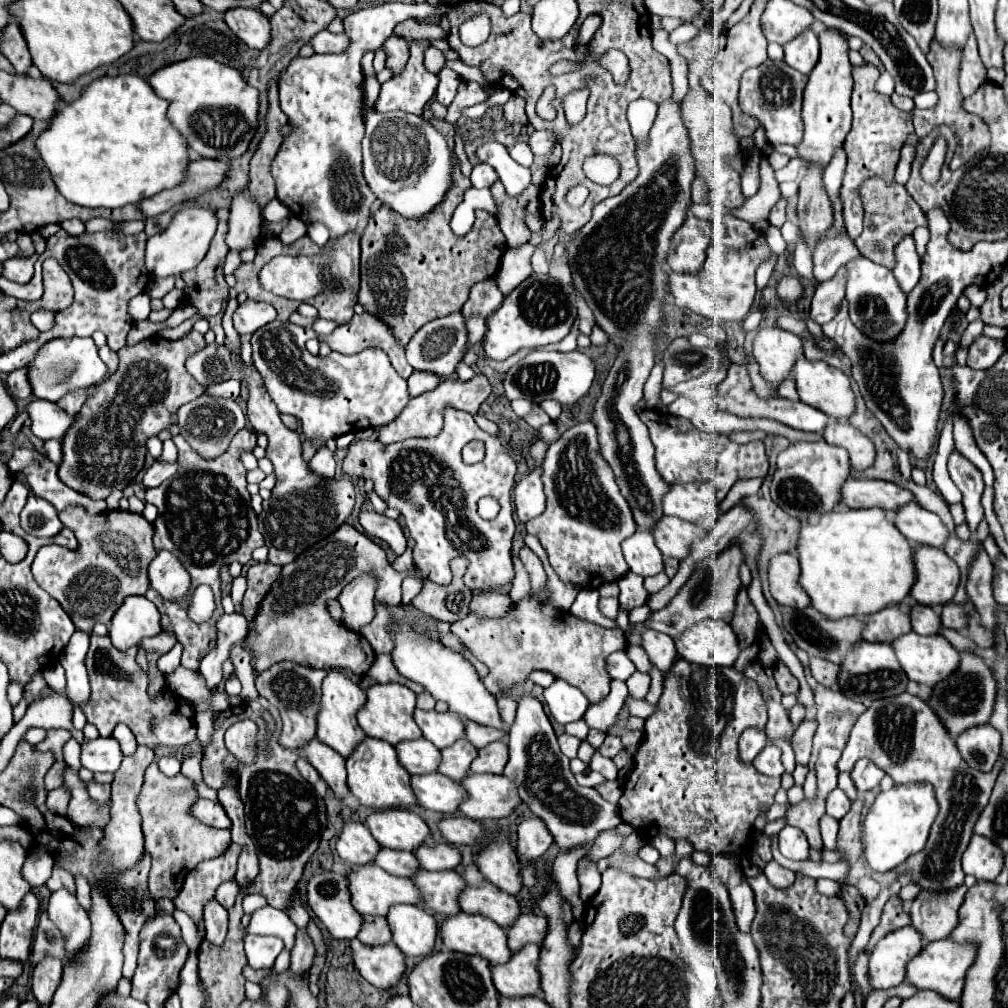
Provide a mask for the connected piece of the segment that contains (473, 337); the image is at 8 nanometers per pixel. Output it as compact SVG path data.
M473 316L466 322L468 331L468 349L471 348L477 342L483 340L487 331L486 318L482 316Z

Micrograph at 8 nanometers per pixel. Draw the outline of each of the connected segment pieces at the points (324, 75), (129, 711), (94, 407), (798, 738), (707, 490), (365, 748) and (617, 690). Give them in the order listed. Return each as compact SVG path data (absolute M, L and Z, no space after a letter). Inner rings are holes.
M385 2L369 8L361 8L343 18L345 34L349 36L349 48L339 54L313 54L309 58L293 58L287 70L279 78L281 110L289 122L297 128L289 140L281 144L281 150L273 162L273 178L277 180L277 198L301 220L323 222L331 238L339 238L345 232L357 228L359 220L369 214L375 202L363 172L361 172L361 140L365 124L361 116L363 108L363 70L361 58L365 52L379 48L393 28L407 20L429 20L433 14L445 16L447 4L399 4Z
M91 634L91 646L89 646L89 652L87 652L87 658L85 658L85 666L87 666L89 680L91 680L91 698L89 698L89 702L85 706L81 706L81 710L85 708L87 722L97 726L101 736L111 736L115 724L123 722L135 734L137 744L149 746L153 750L159 748L159 746L177 748L177 746L191 744L195 740L195 724L193 724L193 708L191 708L191 704L181 696L177 698L177 694L169 690L169 686L163 688L157 698L151 698L149 692L147 692L149 690L149 674L139 668L135 656L137 656L137 648L129 648L127 652L121 652L111 644L109 636Z
M191 330L189 334L185 334L179 340L165 340L161 336L155 338L147 338L135 346L123 346L117 354L119 354L119 368L115 374L109 376L109 380L105 384L99 384L97 388L89 390L87 402L83 404L81 412L75 418L75 424L65 432L61 446L63 446L63 462L59 464L59 478L63 484L67 484L69 488L89 496L91 500L101 500L107 498L113 488L121 488L125 490L131 482L131 476L135 476L143 466L145 466L145 458L147 456L147 448L145 448L145 440L149 440L151 436L157 436L161 430L169 430L173 420L171 416L185 404L195 400L197 396L201 396L205 392L205 388L201 384L197 384L197 380L193 380L193 376L189 376L189 372L185 370L185 358L191 356L193 352L201 350L205 346L205 338L203 334Z
M803 720L799 724L799 728L795 730L793 738L791 738L791 746L793 746L793 752L795 752L797 764L807 764L809 762L811 740L813 740L813 734L815 734L815 726L817 726L815 720Z
M689 482L689 484L673 484L669 492L661 500L663 512L669 516L677 516L687 522L695 522L703 518L707 512L717 516L717 498L711 484L705 482Z
M365 738L355 746L347 758L347 788L363 804L375 810L383 808L409 808L415 802L415 796L409 786L409 772L399 764L397 752L391 744L377 738Z
M611 680L611 692L609 696L605 696L601 702L591 704L583 716L583 720L587 722L589 728L595 730L603 730L607 732L607 728L615 722L617 712L621 710L625 698L627 698L627 686L621 680Z

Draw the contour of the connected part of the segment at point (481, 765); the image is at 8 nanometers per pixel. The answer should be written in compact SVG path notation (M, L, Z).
M493 742L479 750L477 758L471 764L471 772L491 772L491 774L503 774L503 768L507 764L507 744Z

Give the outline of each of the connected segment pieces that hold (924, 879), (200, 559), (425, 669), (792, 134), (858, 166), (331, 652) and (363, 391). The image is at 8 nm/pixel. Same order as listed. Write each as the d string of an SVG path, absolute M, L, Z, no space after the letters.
M907 692L891 698L875 700L855 722L849 742L837 762L841 772L853 770L853 764L859 758L873 760L881 770L885 770L895 784L909 782L929 782L933 784L935 798L939 804L939 814L931 826L929 840L925 848L913 854L907 862L897 866L895 878L907 876L921 890L947 892L963 886L961 856L973 836L973 826L979 812L987 806L993 784L997 780L999 762L993 772L983 774L965 764L949 732L943 728L933 710L917 696Z
M243 428L241 432L237 432L237 436L233 436L229 448L213 458L213 460L205 460L201 456L197 456L197 452L193 452L193 448L189 448L187 440L183 436L173 436L175 446L179 448L179 472L175 476L171 476L169 480L165 480L161 486L147 490L145 500L155 504L159 508L159 516L153 522L155 534L153 534L153 544L157 550L169 550L173 552L181 564L185 566L185 570L191 576L191 588L189 592L193 592L193 588L197 588L199 584L207 584L211 586L211 590L215 592L215 582L219 580L219 568L231 562L239 562L239 564L247 564L251 562L251 552L259 546L263 546L263 536L257 530L257 514L249 504L249 492L247 492L247 480L245 474L247 470L243 468L241 460L239 460L239 450L253 450L257 444L257 434L249 428Z
M395 620L391 632L395 636L395 648L391 652L391 658L401 676L421 684L435 700L447 702L451 712L455 712L467 720L479 722L483 726L505 730L505 724L501 724L501 716L499 716L499 710L495 704L495 696L491 696L487 692L487 688L479 680L475 668L461 654L445 648L441 642L431 640L429 636L417 634L409 624L403 624L399 620Z
M767 60L761 66L749 68L741 78L739 106L745 114L755 116L767 134L771 144L799 144L803 138L803 122L801 122L801 98L803 88L807 84L807 76L793 70L785 62Z
M861 64L853 66L853 128L845 138L845 154L847 154L847 170L841 186L841 200L843 200L843 218L845 227L852 239L856 239L862 232L863 205L857 192L861 180L881 174L885 178L893 178L895 166L899 162L899 150L903 148L909 134L913 134L913 122L911 114L903 112L893 106L891 98L885 94L879 94L875 90L875 82L879 78L879 68L875 64Z
M343 524L329 538L317 542L313 548L307 548L291 564L285 564L277 582L273 582L271 590L261 600L251 622L253 626L245 638L247 650L253 656L253 670L259 674L275 662L293 660L309 668L333 666L355 670L357 676L365 676L375 660L371 644L360 633L335 622L325 608L327 600L339 598L341 590L363 572L373 572L377 576L375 599L389 606L401 604L401 580L405 576L417 576L415 568L407 574L395 572L385 550L349 524Z
M273 320L271 324L265 324L265 328L259 328L251 338L251 346L253 364L261 374L263 384L277 404L279 412L293 414L301 422L305 438L315 440L317 448L321 448L327 440L339 438L347 432L359 432L365 428L379 428L389 424L411 398L407 392L407 380L395 372L389 356L381 348L367 348L353 356L345 356L339 352L331 352L327 358L313 356L305 348L305 328L281 320Z

